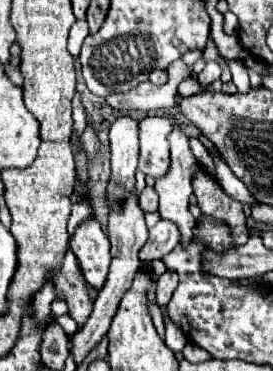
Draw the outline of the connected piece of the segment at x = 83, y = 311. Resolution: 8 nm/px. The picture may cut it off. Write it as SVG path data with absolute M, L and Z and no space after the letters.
M68 249L62 261L60 273L54 277L56 297L66 301L68 315L82 327L92 309L92 291L96 291L88 281L84 281L74 253Z

